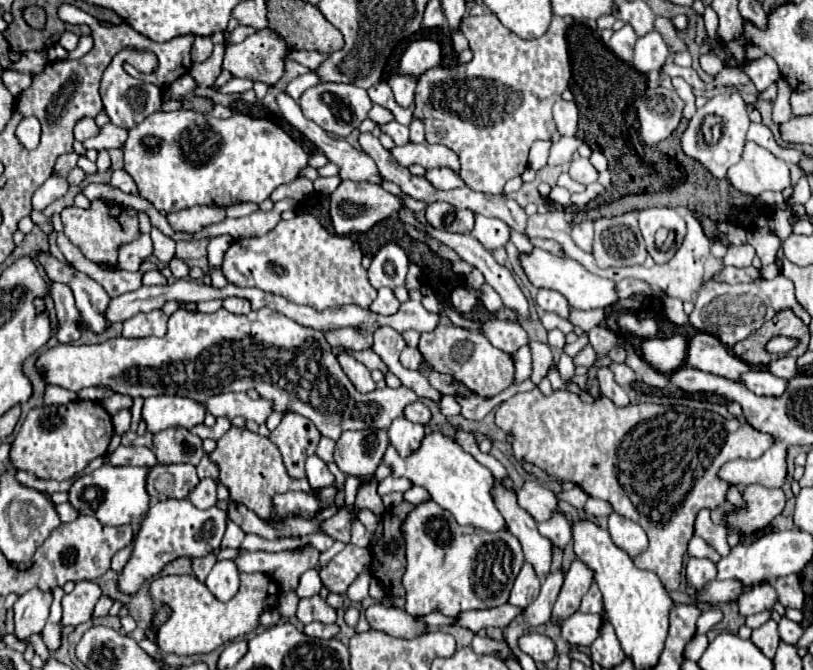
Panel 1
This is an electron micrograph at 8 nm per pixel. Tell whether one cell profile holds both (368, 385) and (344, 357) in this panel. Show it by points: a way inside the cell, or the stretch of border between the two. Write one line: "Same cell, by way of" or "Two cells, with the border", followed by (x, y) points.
Same cell, by way of (359, 372)

